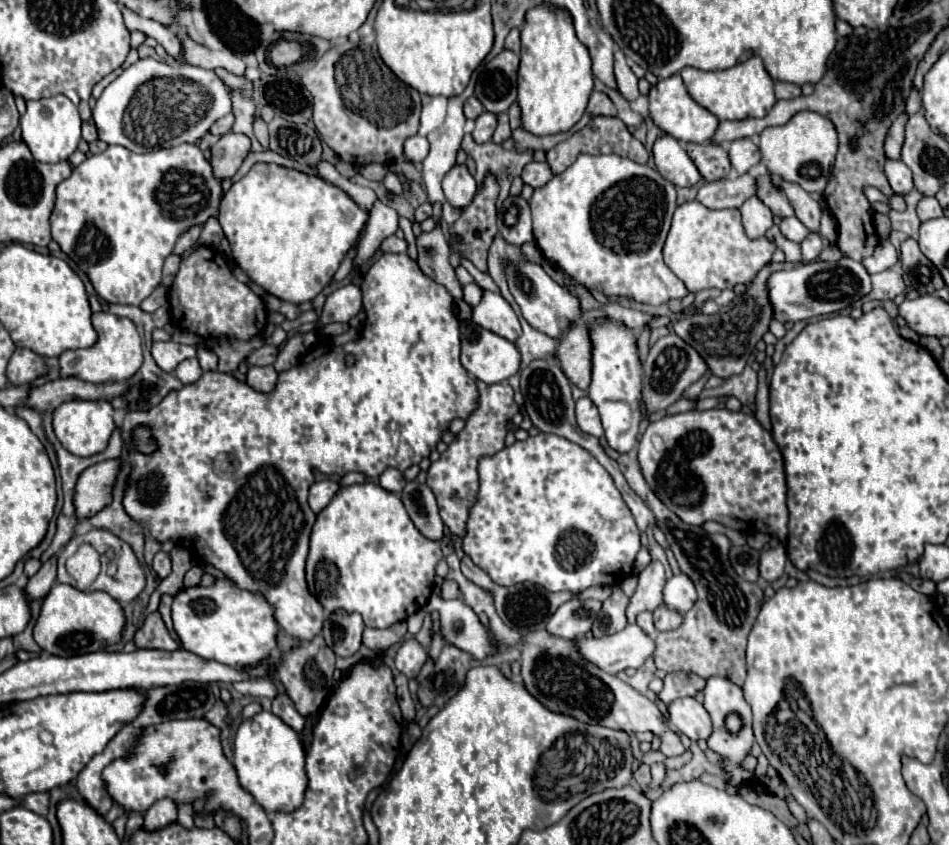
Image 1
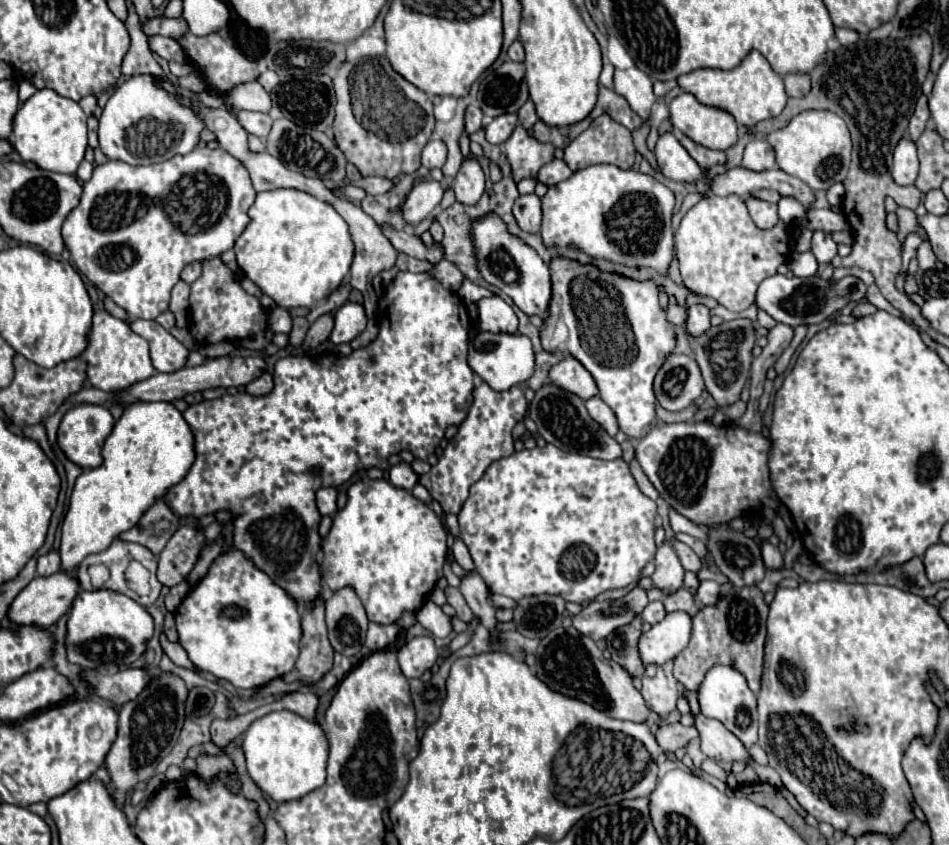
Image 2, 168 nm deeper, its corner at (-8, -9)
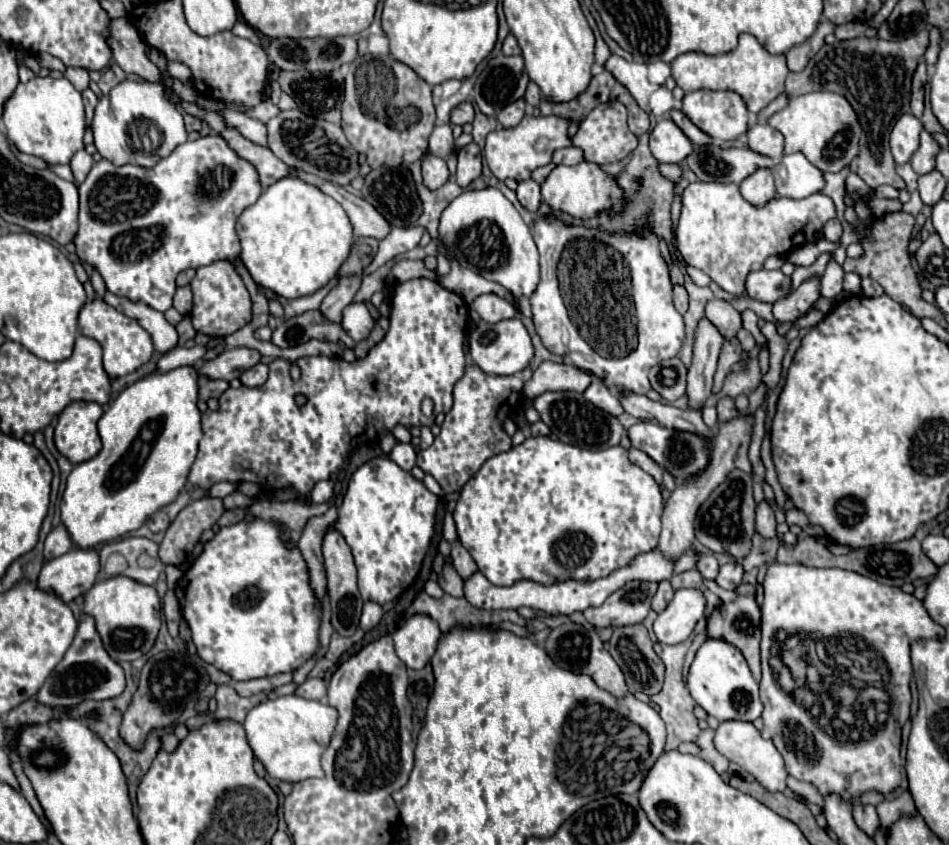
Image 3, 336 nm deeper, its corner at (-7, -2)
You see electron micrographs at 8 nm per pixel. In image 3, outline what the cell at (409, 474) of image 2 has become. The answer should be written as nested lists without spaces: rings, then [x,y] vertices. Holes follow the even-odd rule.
[[[396,444],[390,452],[390,460],[394,460],[402,470],[410,472],[416,466],[416,450],[412,444]]]

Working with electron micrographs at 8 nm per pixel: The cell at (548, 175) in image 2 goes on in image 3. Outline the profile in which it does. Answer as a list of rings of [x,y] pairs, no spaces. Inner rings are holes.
[[[574,146],[562,148],[562,150],[554,152],[552,162],[554,164],[564,164],[564,166],[574,166],[574,164],[582,162],[582,150],[580,148],[574,148]]]

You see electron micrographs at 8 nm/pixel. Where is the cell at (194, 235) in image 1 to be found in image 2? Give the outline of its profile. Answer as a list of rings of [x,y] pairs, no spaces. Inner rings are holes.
[[[191,263],[191,265],[187,265],[187,267],[183,269],[181,279],[183,279],[185,283],[189,283],[189,285],[191,285],[199,275],[201,275],[201,263]]]

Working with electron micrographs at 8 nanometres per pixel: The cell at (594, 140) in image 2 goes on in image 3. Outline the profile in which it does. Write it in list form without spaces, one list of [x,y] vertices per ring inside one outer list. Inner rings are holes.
[[[608,102],[608,104],[594,108],[586,116],[586,120],[578,126],[578,132],[572,136],[572,146],[580,148],[584,152],[584,160],[594,162],[594,164],[620,162],[636,148],[636,144],[638,140],[626,124],[626,106],[620,102]]]

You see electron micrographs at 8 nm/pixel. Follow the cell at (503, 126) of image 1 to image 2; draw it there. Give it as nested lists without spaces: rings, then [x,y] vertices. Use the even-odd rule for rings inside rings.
[[[517,125],[511,137],[503,143],[503,151],[511,165],[515,181],[537,179],[537,171],[553,159],[555,147],[551,143],[539,143],[523,125]]]

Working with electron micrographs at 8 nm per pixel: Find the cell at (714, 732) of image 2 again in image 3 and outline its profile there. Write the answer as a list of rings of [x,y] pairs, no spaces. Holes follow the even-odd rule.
[[[720,722],[720,726],[716,728],[716,734],[714,734],[714,746],[728,760],[740,764],[746,772],[750,772],[770,792],[782,792],[786,788],[788,772],[784,770],[782,756],[770,740],[764,740],[760,736],[760,732],[754,728],[754,724],[750,724],[750,722]]]

